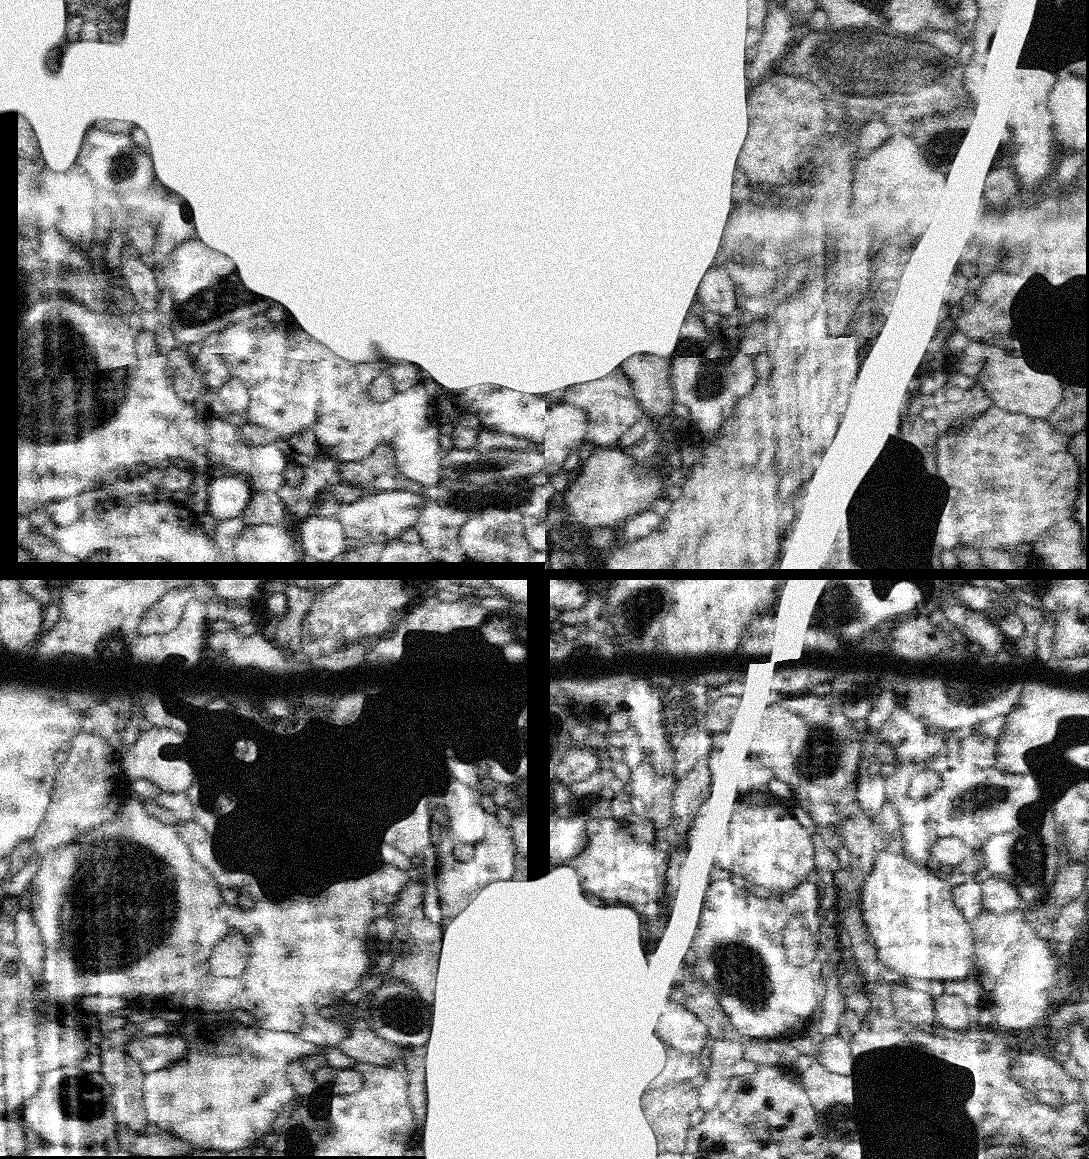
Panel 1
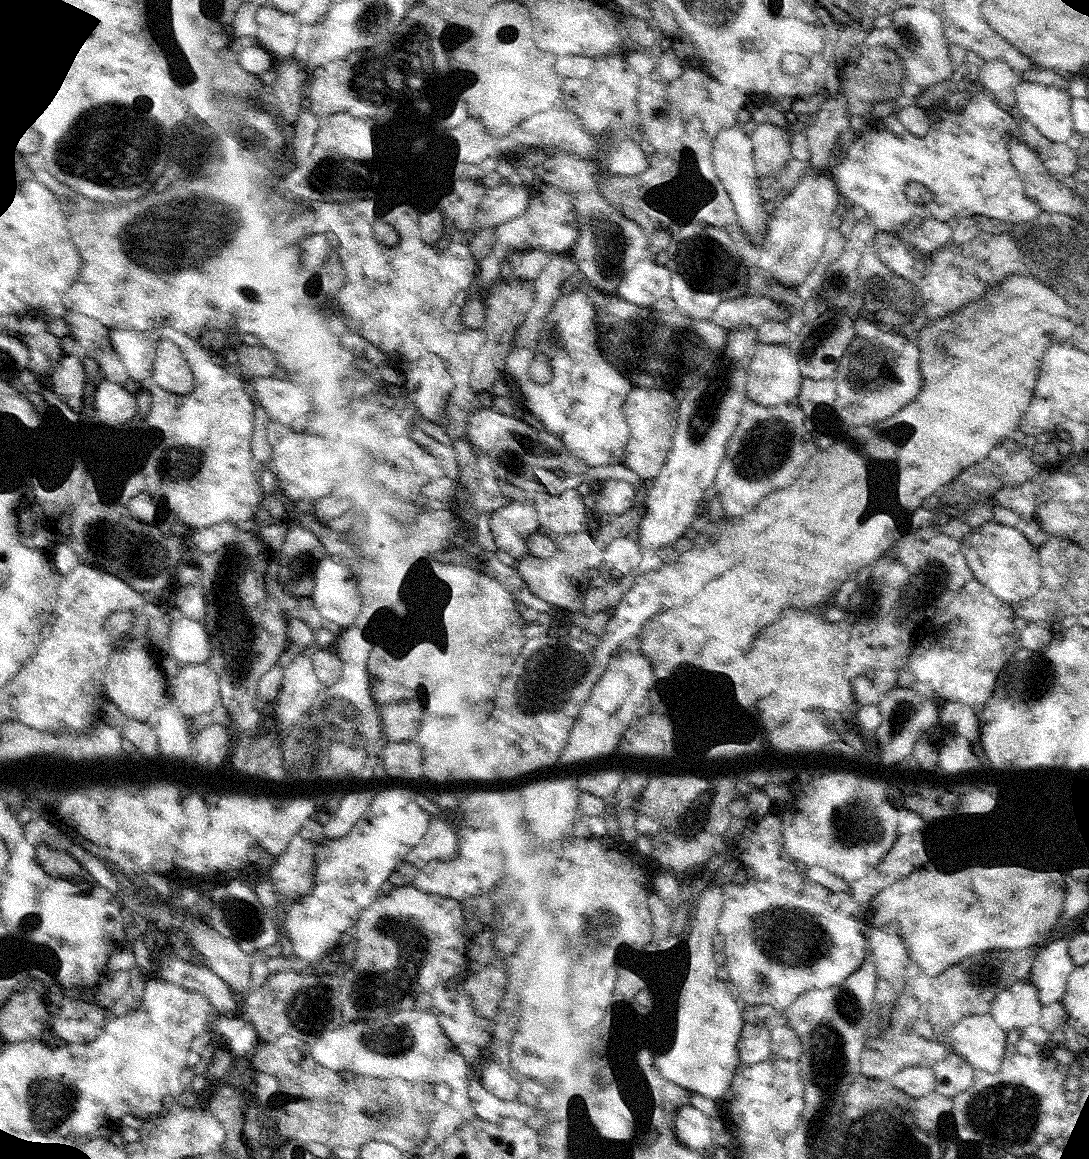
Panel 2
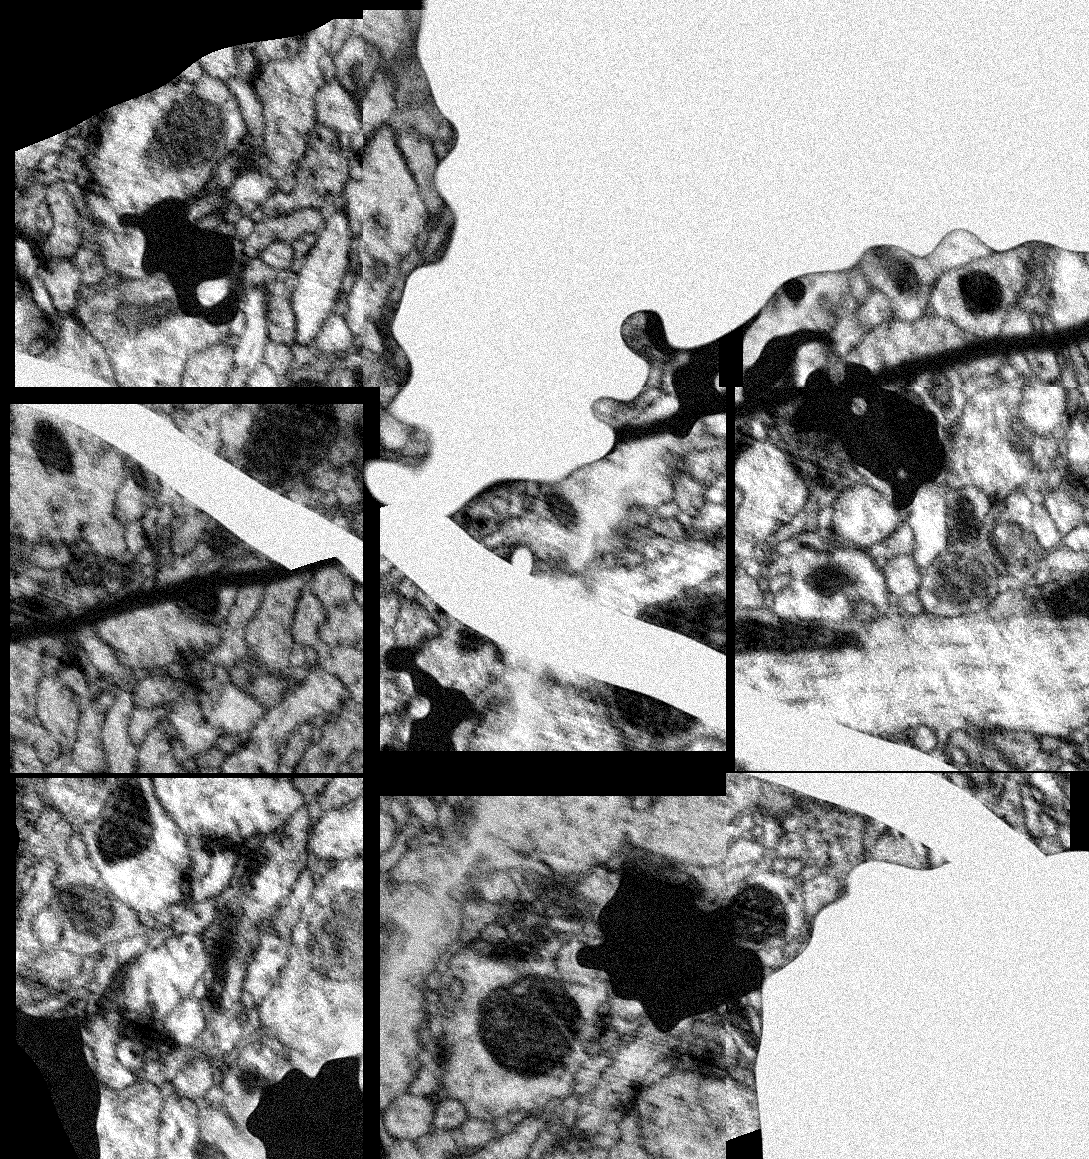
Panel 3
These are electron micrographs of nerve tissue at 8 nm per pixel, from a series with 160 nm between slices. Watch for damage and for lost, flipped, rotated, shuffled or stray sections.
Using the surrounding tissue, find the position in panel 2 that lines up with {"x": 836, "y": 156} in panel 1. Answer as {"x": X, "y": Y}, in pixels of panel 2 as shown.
{"x": 1005, "y": 334}

